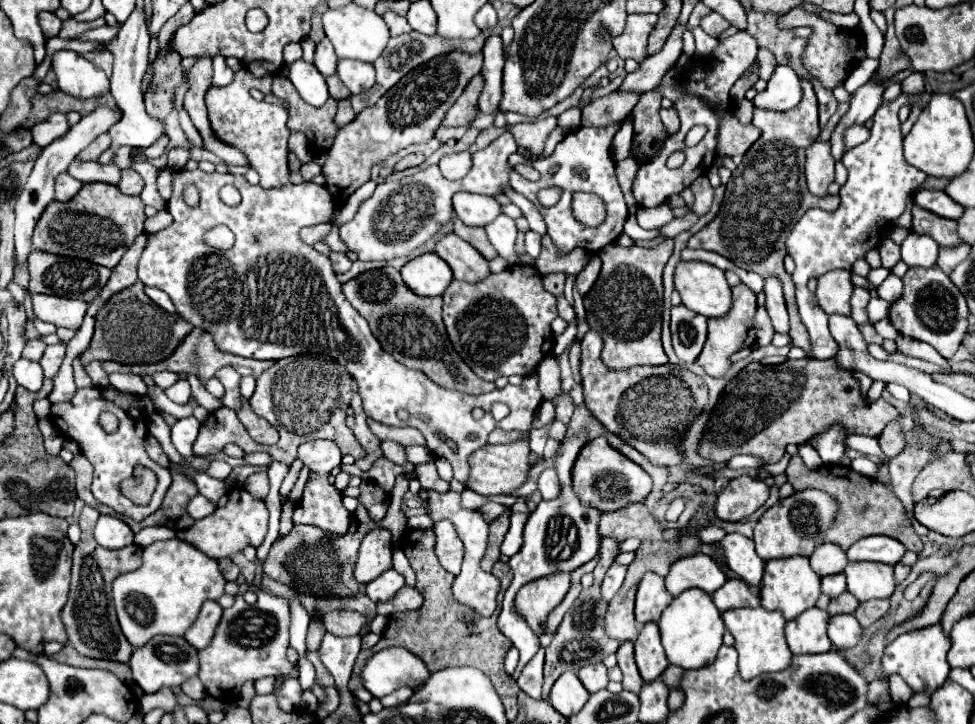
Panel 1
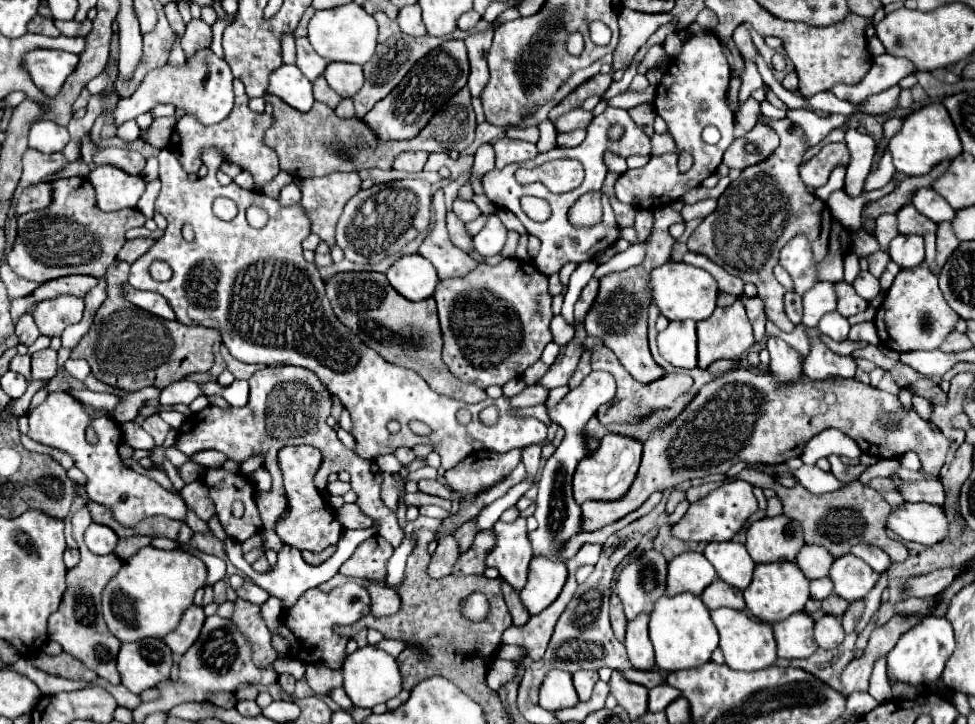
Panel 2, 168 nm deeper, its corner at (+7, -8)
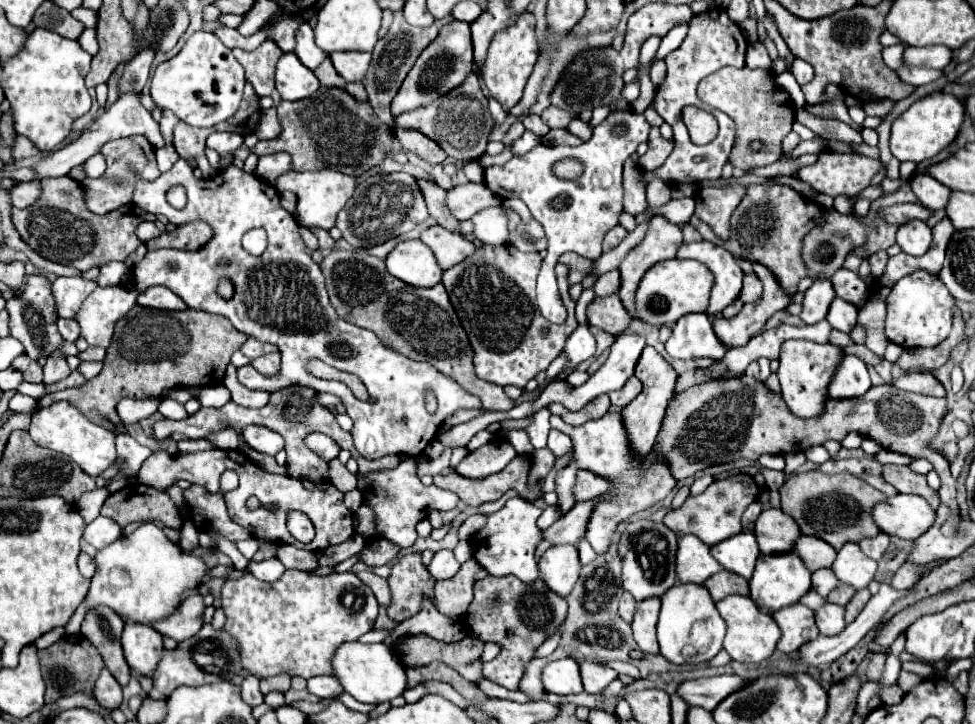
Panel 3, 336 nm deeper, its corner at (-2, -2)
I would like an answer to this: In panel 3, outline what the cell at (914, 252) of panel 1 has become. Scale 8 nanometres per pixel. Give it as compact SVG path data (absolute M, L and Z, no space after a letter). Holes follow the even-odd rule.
M908 221L898 229L896 243L908 255L924 255L932 243L932 231L924 221Z

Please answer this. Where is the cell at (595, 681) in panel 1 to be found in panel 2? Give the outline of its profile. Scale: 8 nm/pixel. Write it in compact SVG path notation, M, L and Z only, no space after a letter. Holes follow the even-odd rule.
M577 671L577 673L573 673L573 683L575 683L577 695L579 695L581 701L587 701L591 697L597 679L599 679L597 671Z

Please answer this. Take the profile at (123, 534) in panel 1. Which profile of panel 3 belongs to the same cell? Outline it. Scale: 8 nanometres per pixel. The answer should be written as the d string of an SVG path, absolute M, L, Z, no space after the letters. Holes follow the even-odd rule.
M96 517L92 523L88 523L84 527L84 539L94 545L96 549L102 549L106 545L110 545L114 539L118 539L122 535L122 529L118 527L118 523L114 523L108 517Z

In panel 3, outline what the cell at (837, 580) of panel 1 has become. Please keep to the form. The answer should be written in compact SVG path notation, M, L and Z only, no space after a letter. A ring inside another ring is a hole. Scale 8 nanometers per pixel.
M818 569L818 571L812 573L812 589L820 597L826 597L836 585L838 585L838 579L832 573L832 569Z

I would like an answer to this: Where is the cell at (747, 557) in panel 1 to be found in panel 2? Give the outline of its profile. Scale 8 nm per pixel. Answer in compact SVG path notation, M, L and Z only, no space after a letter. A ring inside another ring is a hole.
M737 541L709 543L705 547L703 555L715 567L719 579L723 579L725 583L729 583L741 591L749 587L755 563L751 561L745 545L741 545Z

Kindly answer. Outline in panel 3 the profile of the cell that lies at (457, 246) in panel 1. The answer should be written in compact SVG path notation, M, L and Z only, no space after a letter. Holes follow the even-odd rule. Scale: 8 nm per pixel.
M440 225L424 229L420 235L420 241L424 241L432 249L440 269L450 269L450 267L462 263L466 257L470 257L470 253L474 253L472 241L468 241L466 237L452 233Z

